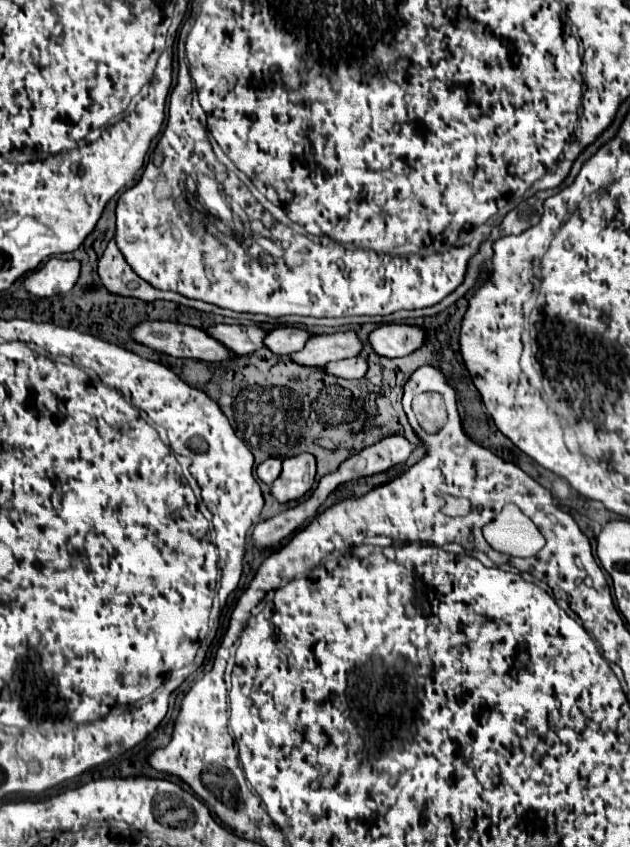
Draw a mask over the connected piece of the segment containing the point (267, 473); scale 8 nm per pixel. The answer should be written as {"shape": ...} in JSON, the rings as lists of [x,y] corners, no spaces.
{"shape":[[[271,457],[271,459],[263,461],[263,463],[257,467],[257,477],[259,477],[263,483],[271,485],[271,483],[279,477],[279,471],[281,471],[281,461]]]}

